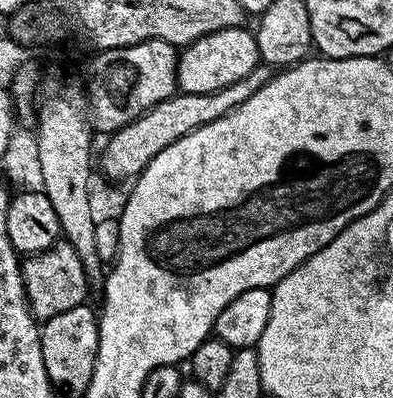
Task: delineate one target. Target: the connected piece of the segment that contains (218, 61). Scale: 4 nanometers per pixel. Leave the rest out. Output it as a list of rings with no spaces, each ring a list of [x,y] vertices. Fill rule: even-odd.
[[[237,26],[200,36],[191,46],[185,47],[178,56],[178,90],[184,94],[216,92],[236,84],[236,80],[248,76],[252,68],[260,65],[258,45],[249,29]]]

